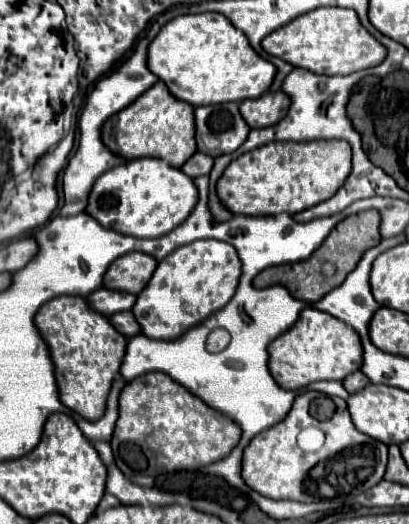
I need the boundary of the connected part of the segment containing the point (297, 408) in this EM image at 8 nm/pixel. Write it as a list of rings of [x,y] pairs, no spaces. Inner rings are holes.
[[[306,391],[294,399],[290,413],[280,423],[262,431],[248,443],[242,457],[242,479],[260,495],[276,501],[332,501],[340,507],[382,481],[386,459],[388,447],[362,435],[352,425],[344,399]],[[310,425],[322,429],[326,435],[326,443],[316,453],[304,453],[296,445],[296,435]]]

